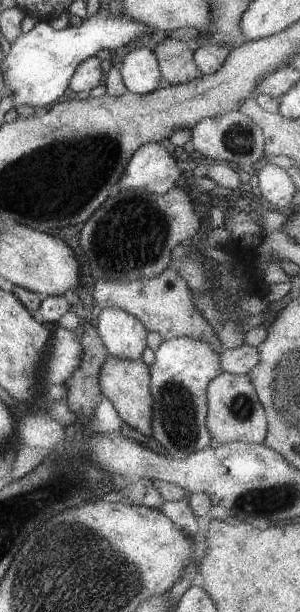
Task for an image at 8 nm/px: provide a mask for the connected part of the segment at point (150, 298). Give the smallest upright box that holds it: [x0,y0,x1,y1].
[92,266,220,349]

